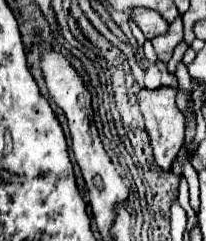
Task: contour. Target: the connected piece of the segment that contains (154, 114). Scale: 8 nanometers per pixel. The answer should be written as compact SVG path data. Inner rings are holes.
M140 89L138 103L152 141L154 159L162 169L170 169L178 149L184 145L184 115L176 107L176 89Z

